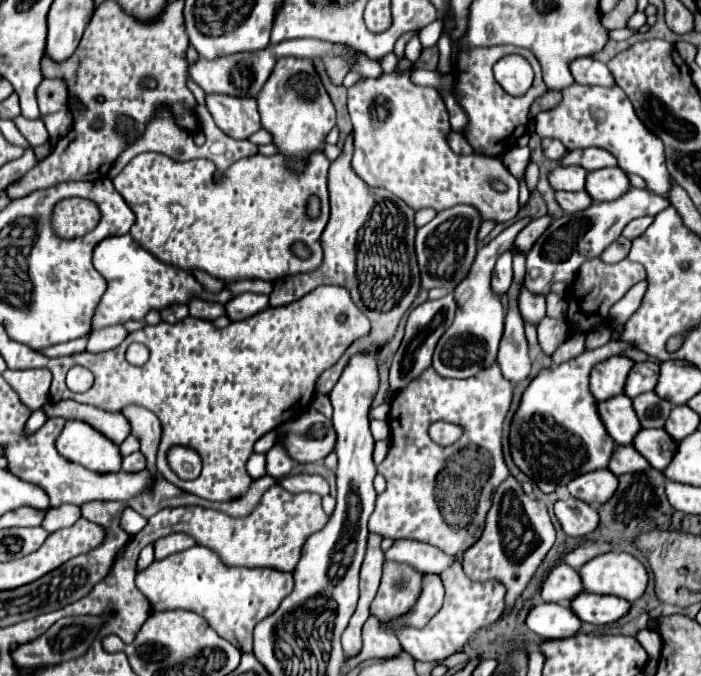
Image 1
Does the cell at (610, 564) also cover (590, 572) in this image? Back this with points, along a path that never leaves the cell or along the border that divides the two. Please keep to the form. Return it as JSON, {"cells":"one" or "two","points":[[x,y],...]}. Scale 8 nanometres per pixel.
{"cells":"one","points":[[600,563]]}

